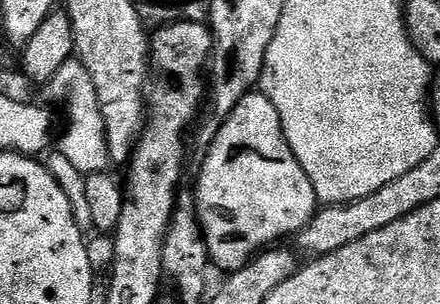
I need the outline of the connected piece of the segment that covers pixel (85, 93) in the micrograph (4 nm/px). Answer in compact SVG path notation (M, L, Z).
M73 56L61 64L60 71L42 87L41 94L49 102L66 104L67 126L59 142L61 154L52 156L49 169L65 196L69 196L69 204L73 208L73 216L79 229L90 231L93 227L93 215L89 213L89 203L85 197L85 176L106 173L112 163L96 88L93 87L92 77L83 62Z

